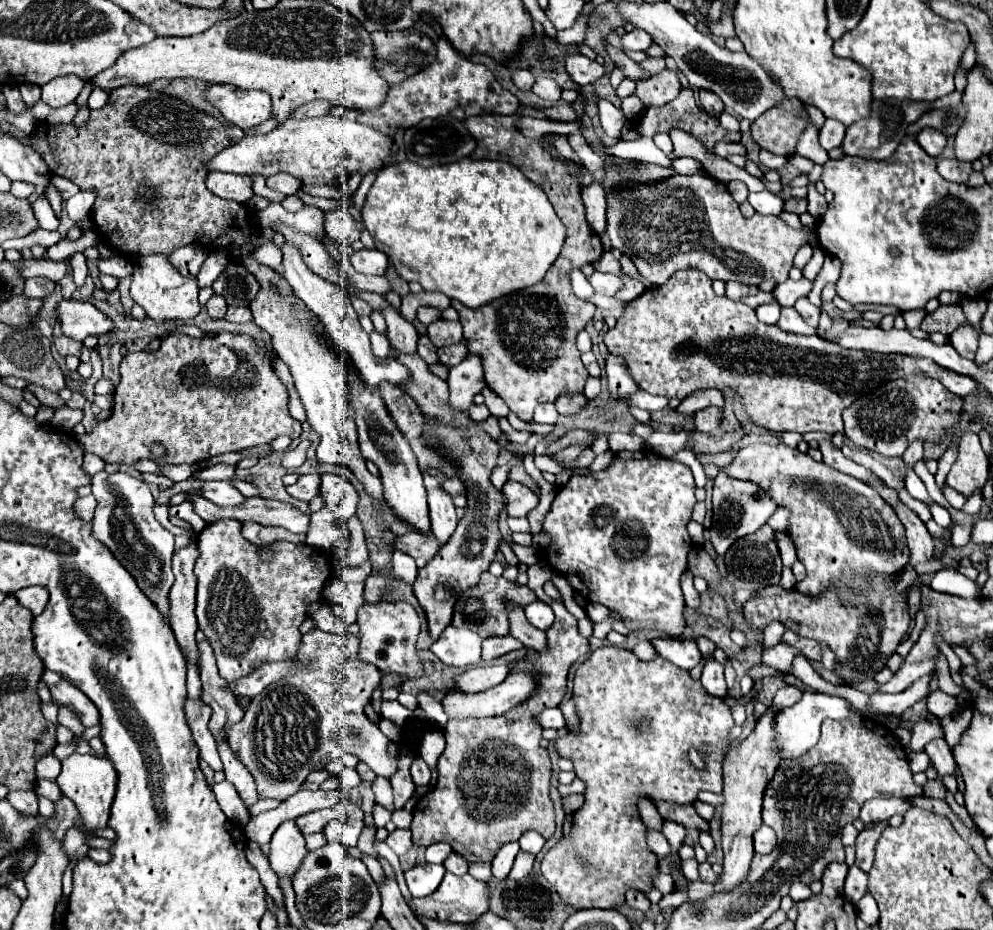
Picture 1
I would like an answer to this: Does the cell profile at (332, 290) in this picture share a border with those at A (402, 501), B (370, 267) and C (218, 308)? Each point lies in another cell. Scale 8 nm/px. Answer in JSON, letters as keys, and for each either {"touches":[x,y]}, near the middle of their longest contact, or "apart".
{"A":{"touches":[360,377]},"B":"apart","C":"apart"}

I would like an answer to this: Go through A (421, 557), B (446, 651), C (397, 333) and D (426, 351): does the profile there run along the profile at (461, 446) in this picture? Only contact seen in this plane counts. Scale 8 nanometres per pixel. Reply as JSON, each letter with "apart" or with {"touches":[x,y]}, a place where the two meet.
{"A":{"touches":[430,559]},"B":{"touches":[442,631]},"C":{"touches":[407,353]},"D":{"touches":[422,359]}}

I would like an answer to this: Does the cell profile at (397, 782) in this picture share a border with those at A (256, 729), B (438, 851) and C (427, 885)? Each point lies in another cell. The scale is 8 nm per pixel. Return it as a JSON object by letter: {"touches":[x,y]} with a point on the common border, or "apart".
{"A":{"touches":[397,768]},"B":"apart","C":"apart"}

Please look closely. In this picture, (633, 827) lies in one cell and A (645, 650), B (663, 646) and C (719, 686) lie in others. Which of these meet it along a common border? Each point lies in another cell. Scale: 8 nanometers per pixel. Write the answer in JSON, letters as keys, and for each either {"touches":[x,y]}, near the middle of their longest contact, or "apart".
{"A":{"touches":[642,660]},"B":{"touches":[672,663]},"C":{"touches":[708,693]}}

